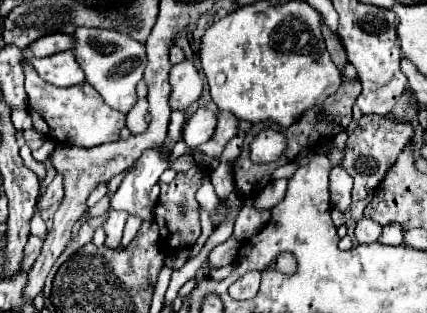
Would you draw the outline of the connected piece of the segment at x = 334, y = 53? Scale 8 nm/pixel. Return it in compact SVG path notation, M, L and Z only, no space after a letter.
M323 25L323 35L325 35L325 39L327 39L327 49L329 49L333 61L337 63L339 69L343 69L343 65L345 65L345 53L343 53L337 37L327 29L327 25Z

